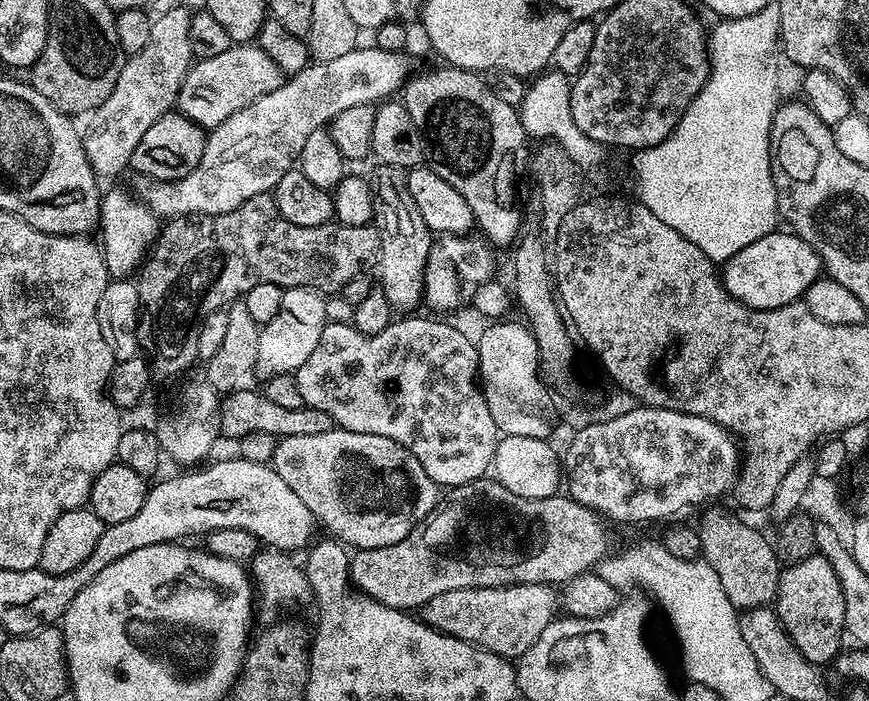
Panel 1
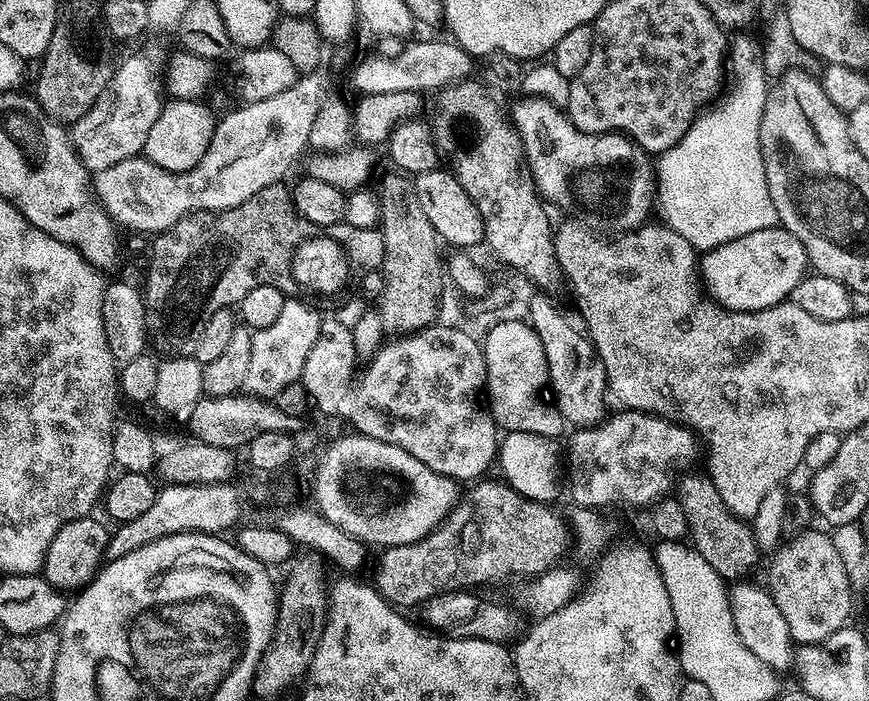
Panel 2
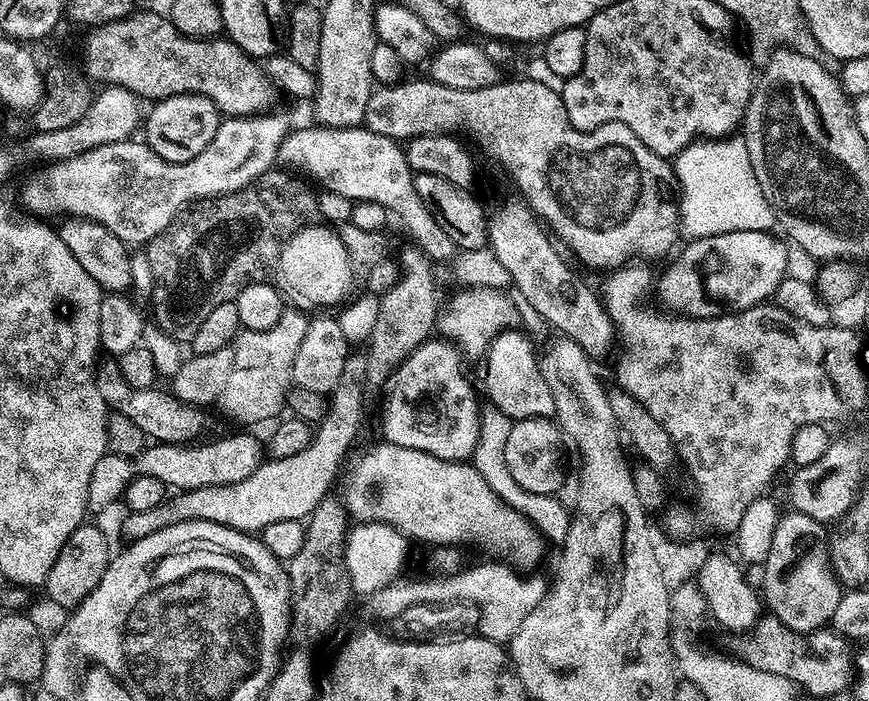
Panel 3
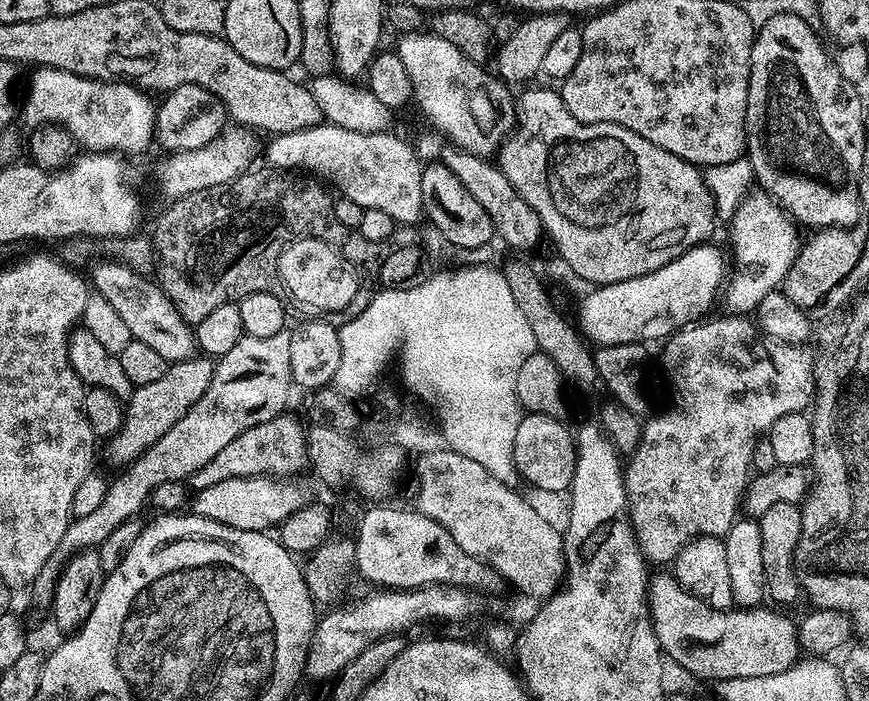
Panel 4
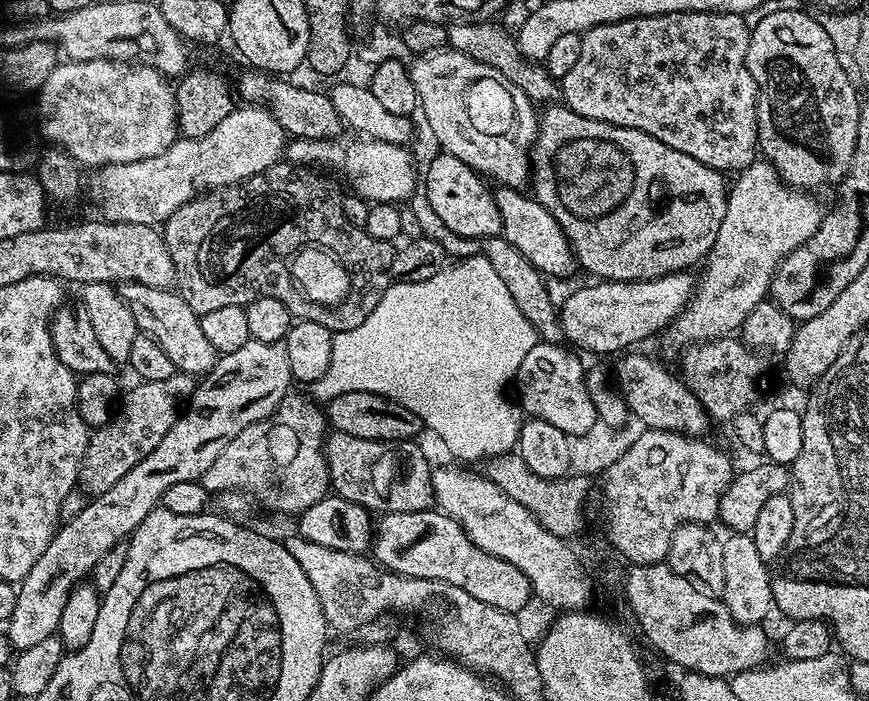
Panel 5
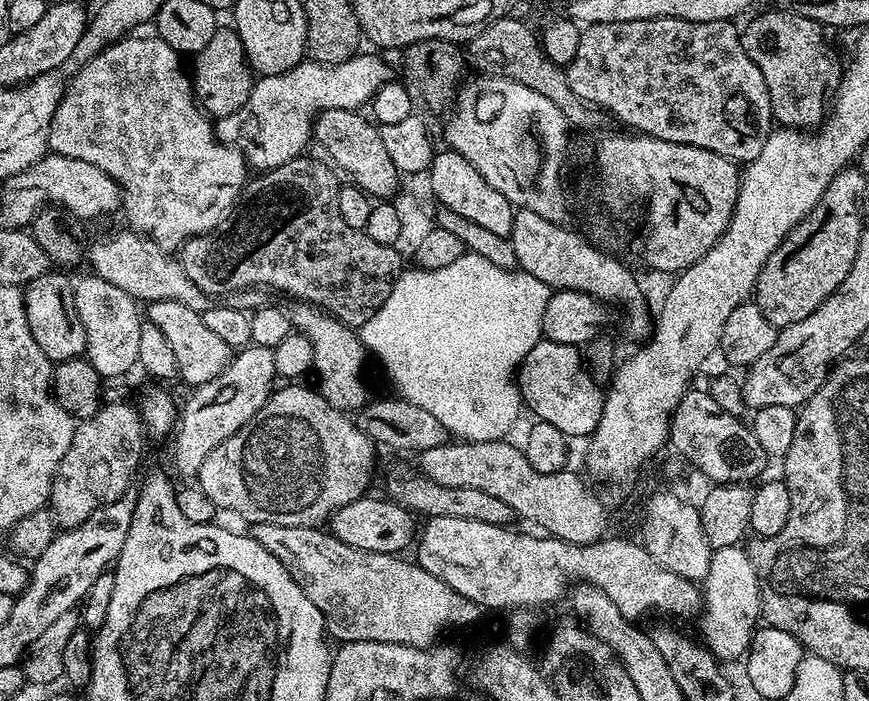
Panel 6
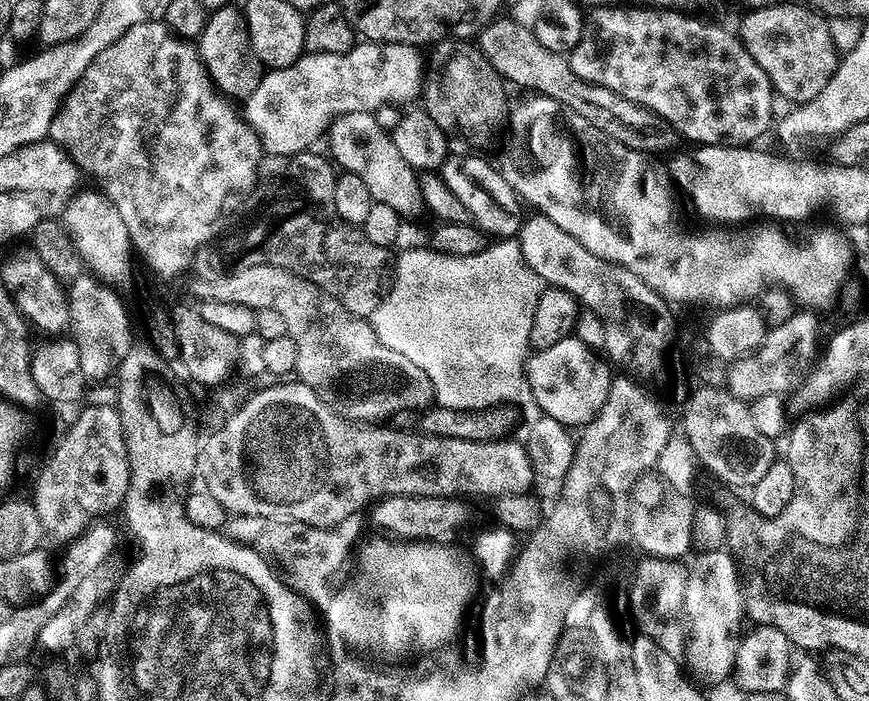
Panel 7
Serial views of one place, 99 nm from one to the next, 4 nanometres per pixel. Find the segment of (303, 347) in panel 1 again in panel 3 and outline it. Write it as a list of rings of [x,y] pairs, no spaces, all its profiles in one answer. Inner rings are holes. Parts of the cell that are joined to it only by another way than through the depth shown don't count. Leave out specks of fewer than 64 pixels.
[[[285,307],[282,318],[278,318],[278,326],[270,326],[270,330],[241,330],[231,345],[234,350],[234,366],[230,370],[230,378],[226,386],[222,386],[222,394],[218,401],[221,408],[232,420],[237,420],[237,425],[252,426],[248,424],[260,424],[271,416],[279,417],[285,407],[286,397],[292,384],[292,367],[294,366],[294,354],[298,354],[298,345],[302,337],[306,335],[306,326],[309,317],[299,308]]]

